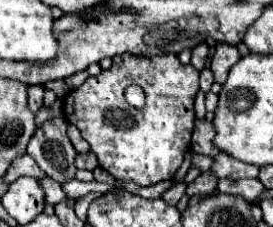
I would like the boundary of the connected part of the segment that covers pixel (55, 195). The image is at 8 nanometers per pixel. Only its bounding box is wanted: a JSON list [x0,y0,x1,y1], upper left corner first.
[38,177,66,205]

